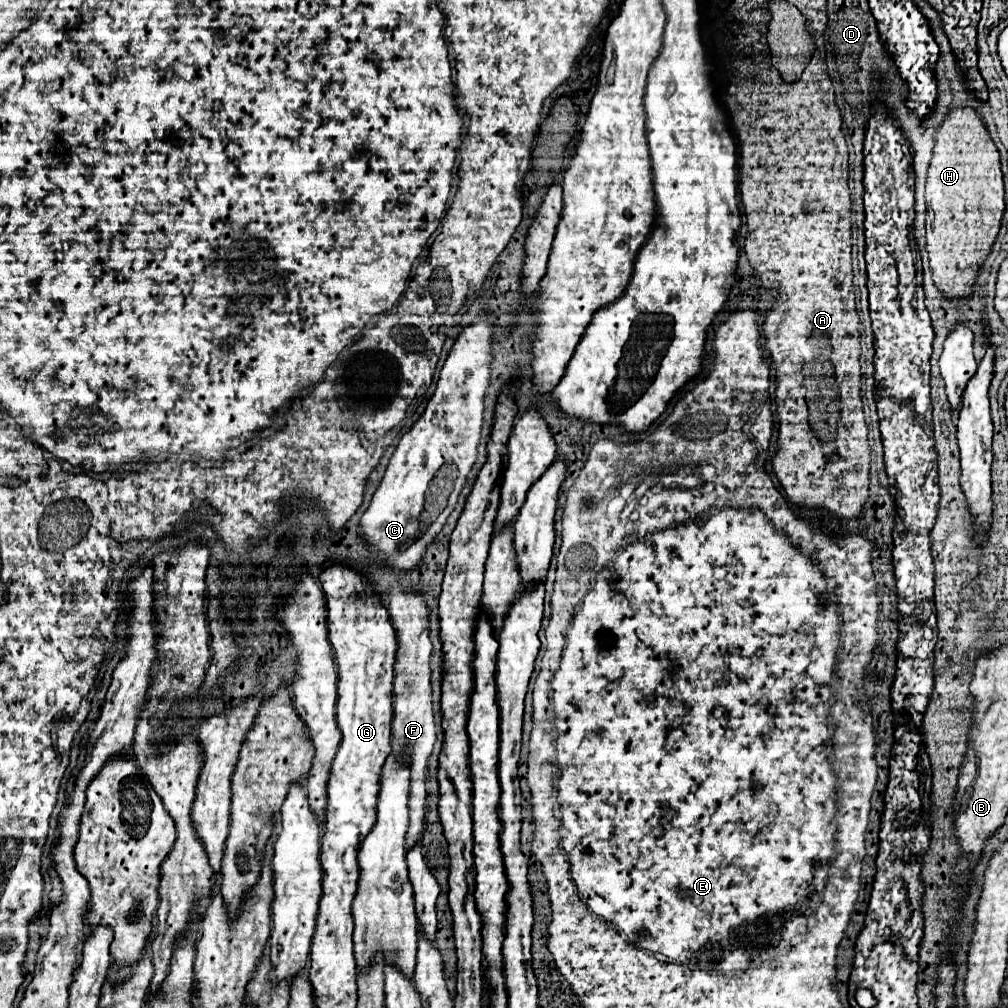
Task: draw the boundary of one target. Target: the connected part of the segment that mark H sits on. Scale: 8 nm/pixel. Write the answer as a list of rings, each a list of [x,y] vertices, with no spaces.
[[[970,106],[950,108],[934,140],[926,180],[926,250],[934,284],[944,296],[958,298],[972,292],[976,272],[1000,228],[1004,212],[1002,164],[982,116]]]

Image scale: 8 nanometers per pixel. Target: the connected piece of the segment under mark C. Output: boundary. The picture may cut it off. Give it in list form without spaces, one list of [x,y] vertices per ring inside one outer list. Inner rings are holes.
[[[478,314],[478,320],[470,326],[464,326],[460,330],[460,334],[456,336],[452,348],[450,348],[450,354],[442,366],[442,372],[440,372],[440,380],[436,384],[436,390],[424,410],[424,414],[420,416],[420,420],[400,438],[388,466],[386,466],[386,474],[378,486],[378,490],[374,492],[372,496],[372,502],[368,506],[368,510],[364,512],[364,516],[360,518],[360,534],[370,542],[374,544],[374,550],[380,552],[382,560],[394,568],[400,568],[400,570],[410,570],[414,568],[422,556],[424,556],[424,550],[426,546],[434,540],[434,536],[442,530],[448,514],[452,512],[456,500],[458,500],[458,494],[466,482],[466,476],[476,460],[476,446],[478,446],[478,440],[480,440],[480,428],[482,428],[482,414],[484,414],[484,396],[486,396],[486,388],[490,384],[490,364],[494,360],[494,354],[492,354],[492,346],[494,346],[494,316],[492,314]],[[444,462],[452,462],[456,464],[458,468],[458,478],[454,482],[454,490],[448,498],[448,504],[446,508],[440,512],[440,516],[430,522],[430,526],[422,532],[422,534],[416,534],[422,526],[422,512],[424,512],[424,496],[426,496],[426,490],[428,490],[428,484],[432,482],[432,478],[436,476],[436,472],[440,470],[440,466]]]

